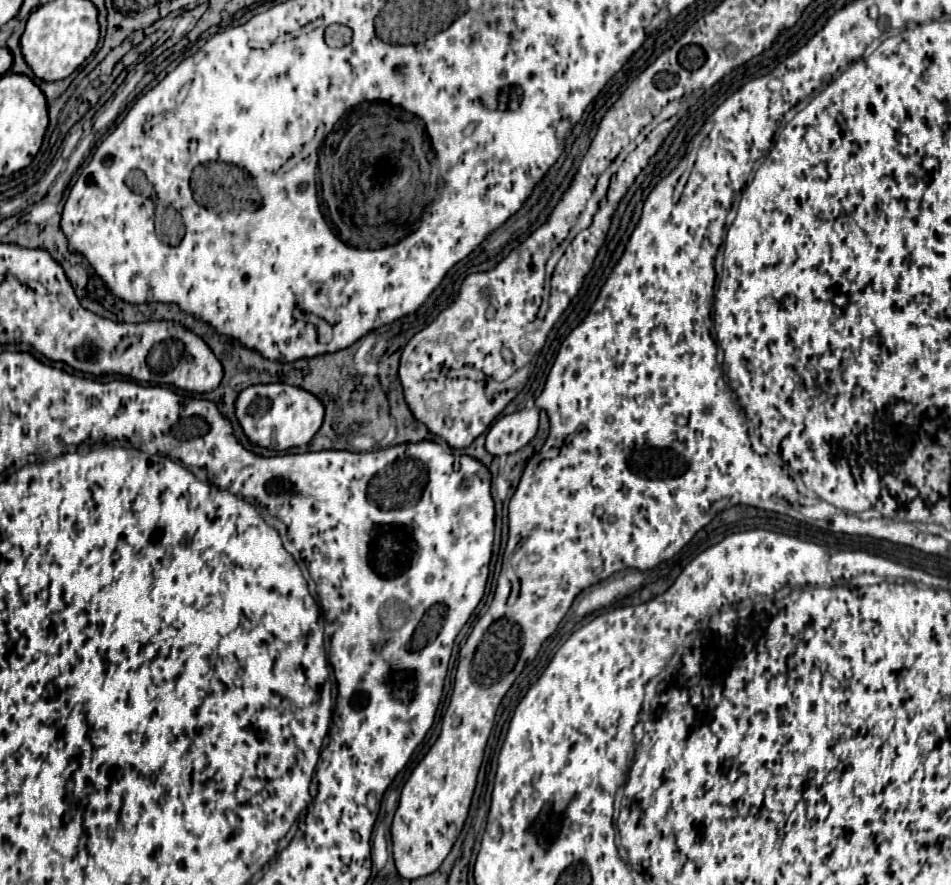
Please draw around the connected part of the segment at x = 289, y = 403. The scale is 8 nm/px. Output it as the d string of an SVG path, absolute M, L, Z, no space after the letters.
M266 383L250 385L238 395L236 417L252 443L258 443L268 449L286 451L290 447L304 447L316 431L322 427L326 409L322 401L302 387L288 383Z

